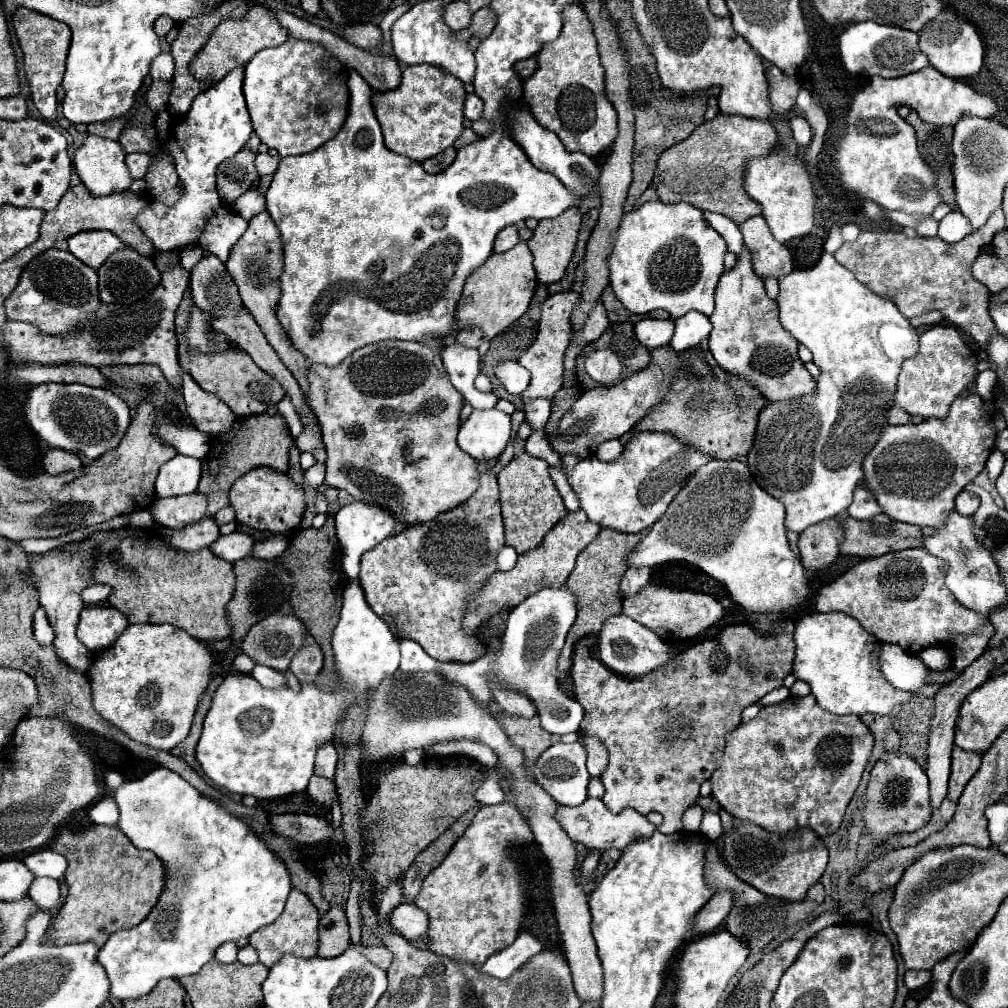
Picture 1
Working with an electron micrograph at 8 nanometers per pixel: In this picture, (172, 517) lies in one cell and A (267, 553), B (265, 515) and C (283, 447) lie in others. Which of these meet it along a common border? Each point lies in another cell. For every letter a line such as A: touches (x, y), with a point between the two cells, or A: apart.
A: apart
B: apart
C: touches (207, 499)

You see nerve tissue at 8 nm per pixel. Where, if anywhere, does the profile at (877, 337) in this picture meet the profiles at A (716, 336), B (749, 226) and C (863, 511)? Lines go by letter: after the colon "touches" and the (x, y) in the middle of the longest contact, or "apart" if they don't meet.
A: touches (782, 326)
B: touches (786, 274)
C: touches (852, 498)

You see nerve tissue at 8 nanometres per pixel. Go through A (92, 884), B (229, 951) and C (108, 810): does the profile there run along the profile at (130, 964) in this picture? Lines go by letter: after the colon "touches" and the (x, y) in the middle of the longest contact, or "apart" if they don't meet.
A: touches (161, 889)
B: touches (221, 945)
C: touches (117, 808)

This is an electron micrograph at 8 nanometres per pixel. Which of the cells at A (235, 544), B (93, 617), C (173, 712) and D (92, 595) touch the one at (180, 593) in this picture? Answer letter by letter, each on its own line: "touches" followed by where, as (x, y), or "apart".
A: touches (219, 556)
B: touches (119, 610)
C: touches (169, 624)
D: touches (105, 584)

